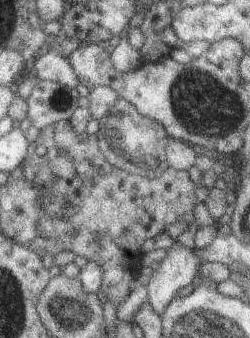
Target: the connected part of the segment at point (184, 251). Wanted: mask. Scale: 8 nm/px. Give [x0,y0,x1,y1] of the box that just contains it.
[146,241,198,316]

